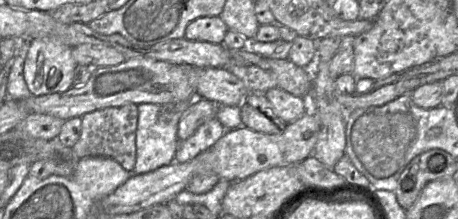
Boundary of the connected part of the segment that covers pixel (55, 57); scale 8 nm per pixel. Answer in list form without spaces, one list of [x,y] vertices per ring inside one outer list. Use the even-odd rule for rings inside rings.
[[[48,38],[34,39],[24,61],[24,80],[34,97],[63,93],[73,87],[76,66],[72,48]]]

